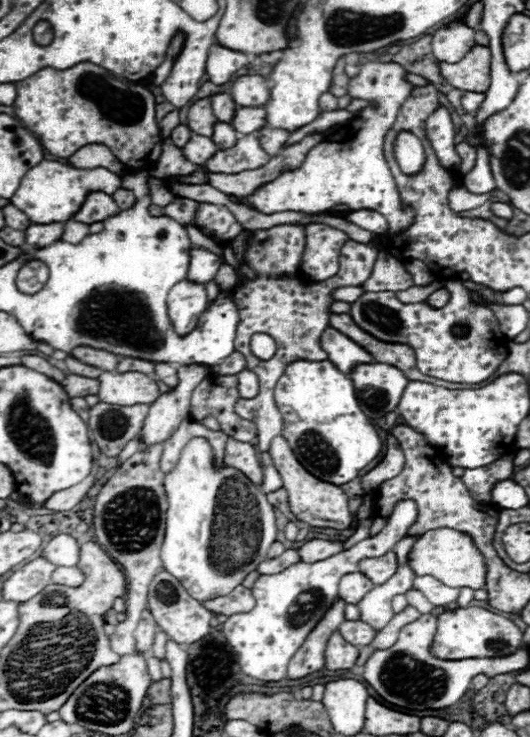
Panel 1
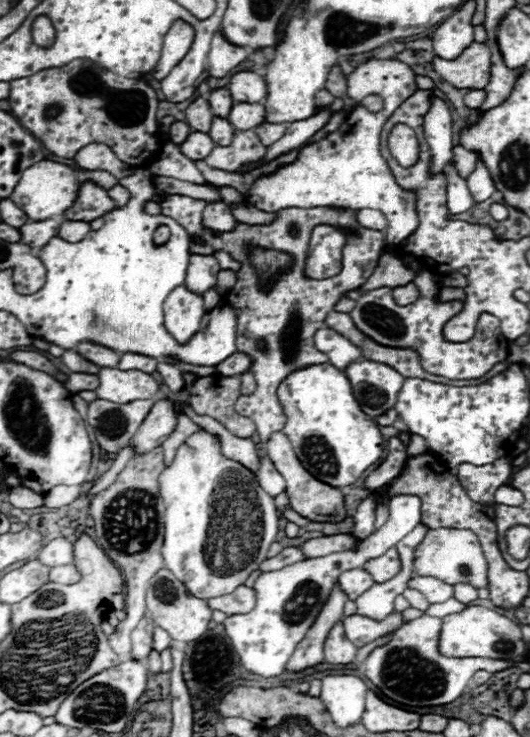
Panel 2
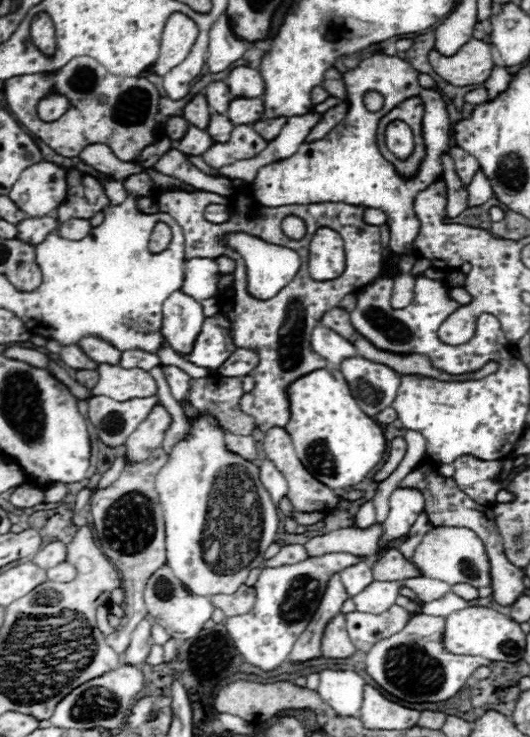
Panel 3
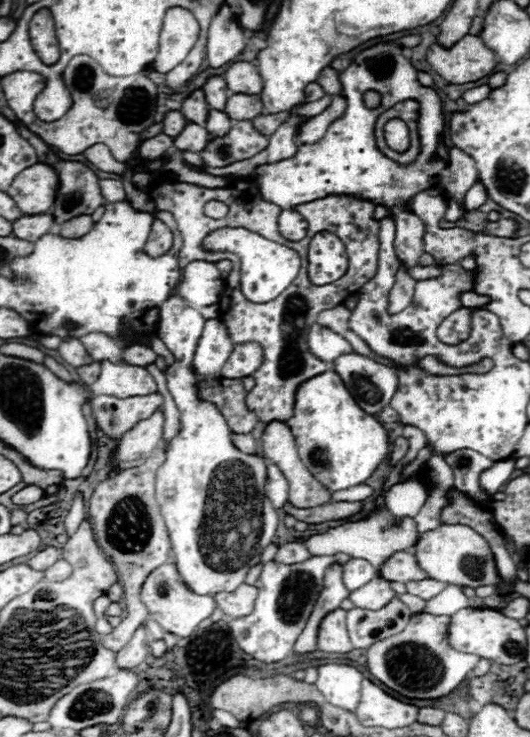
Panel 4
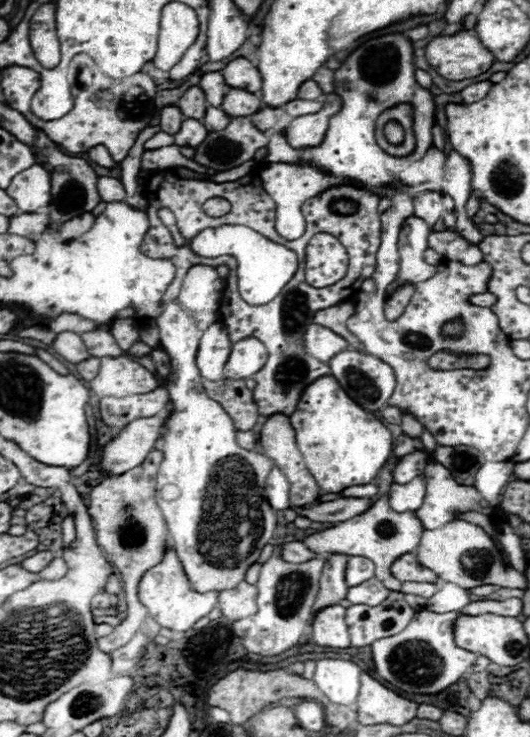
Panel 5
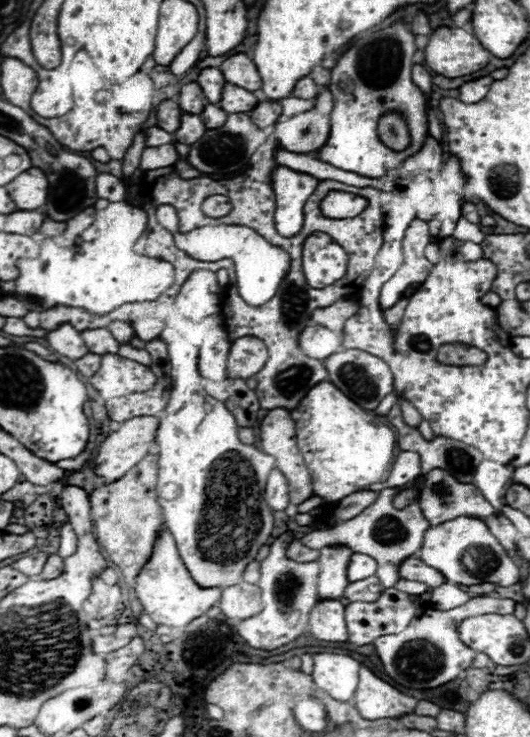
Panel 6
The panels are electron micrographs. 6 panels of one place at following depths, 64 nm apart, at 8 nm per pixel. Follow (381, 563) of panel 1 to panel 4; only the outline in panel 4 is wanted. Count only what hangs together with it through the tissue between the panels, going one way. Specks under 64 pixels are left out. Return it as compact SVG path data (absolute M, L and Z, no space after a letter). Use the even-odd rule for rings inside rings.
M396 552L382 564L382 570L378 572L380 578L392 580L392 582L410 582L410 580L422 580L428 578L422 568L418 568L414 552Z

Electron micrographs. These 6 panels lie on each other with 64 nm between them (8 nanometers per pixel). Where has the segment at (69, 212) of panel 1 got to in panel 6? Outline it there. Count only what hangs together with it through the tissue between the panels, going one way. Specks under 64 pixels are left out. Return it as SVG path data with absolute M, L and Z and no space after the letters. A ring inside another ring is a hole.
M32 166L30 170L18 174L10 184L6 184L6 190L20 210L36 210L46 204L48 180L40 168Z

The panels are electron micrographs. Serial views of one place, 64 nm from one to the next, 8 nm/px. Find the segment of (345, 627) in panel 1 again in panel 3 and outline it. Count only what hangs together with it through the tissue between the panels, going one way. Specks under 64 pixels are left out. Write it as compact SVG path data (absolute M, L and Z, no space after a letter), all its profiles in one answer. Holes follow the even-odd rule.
M400 606L388 608L378 616L350 612L346 616L346 632L358 650L368 652L376 642L390 638L394 632L400 632L408 620L410 620L408 610Z

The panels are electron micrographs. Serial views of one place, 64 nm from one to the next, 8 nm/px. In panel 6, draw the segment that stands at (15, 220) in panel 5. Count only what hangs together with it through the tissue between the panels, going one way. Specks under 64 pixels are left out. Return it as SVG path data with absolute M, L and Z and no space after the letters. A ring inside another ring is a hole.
M16 210L16 212L6 216L6 232L8 234L32 236L32 234L36 234L40 230L42 222L44 222L44 214L40 214L38 210L34 210L34 212Z

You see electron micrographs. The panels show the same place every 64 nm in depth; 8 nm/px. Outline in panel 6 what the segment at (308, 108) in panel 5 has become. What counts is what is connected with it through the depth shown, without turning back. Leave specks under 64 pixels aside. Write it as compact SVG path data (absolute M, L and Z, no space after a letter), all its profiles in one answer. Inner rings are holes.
M290 96L288 100L284 100L280 104L282 104L282 110L284 110L282 112L284 116L294 116L294 114L300 114L300 112L314 108L314 100L302 100L302 98L294 98L294 96Z

